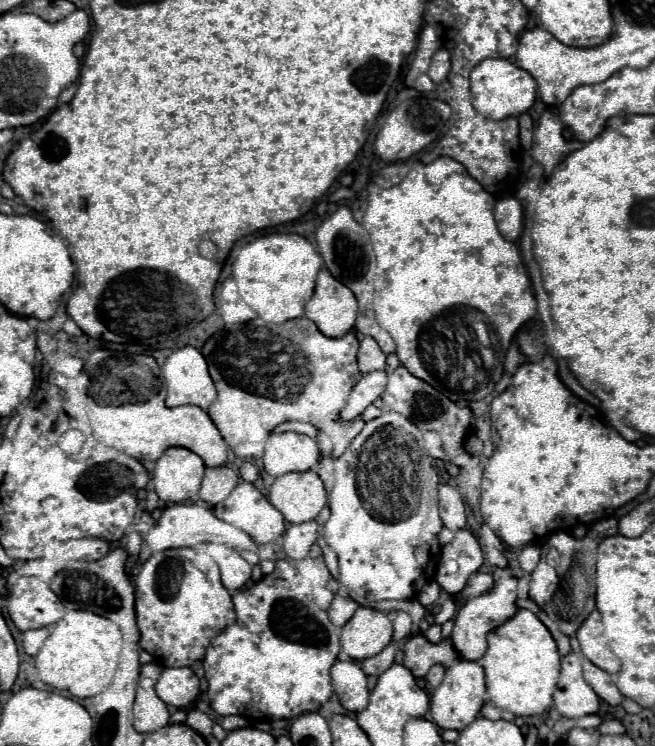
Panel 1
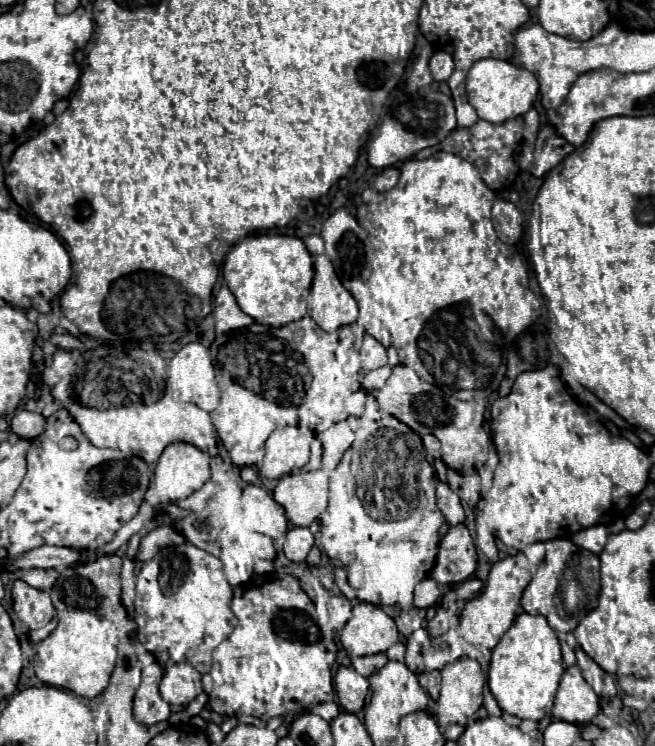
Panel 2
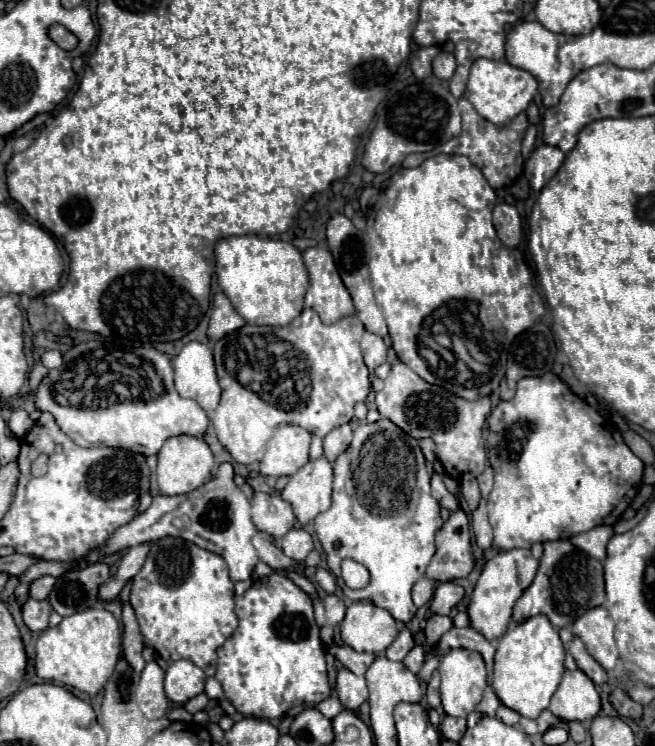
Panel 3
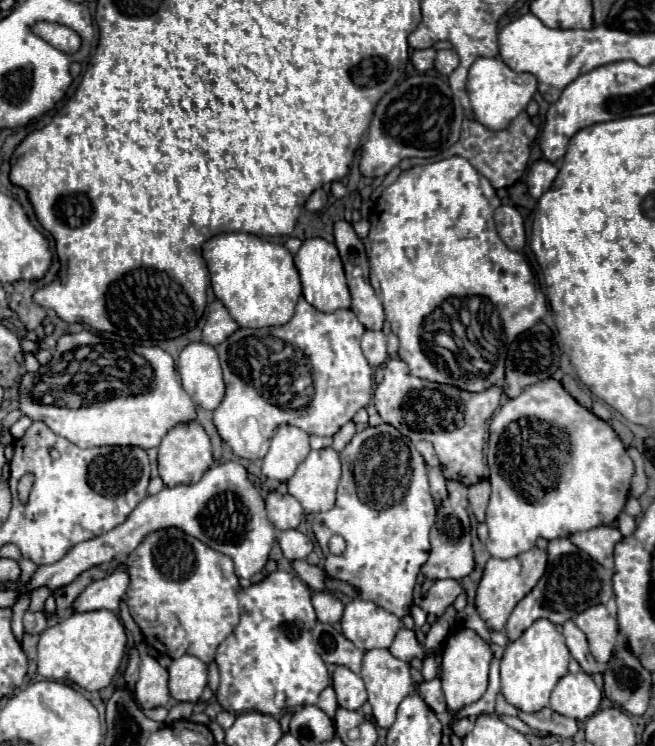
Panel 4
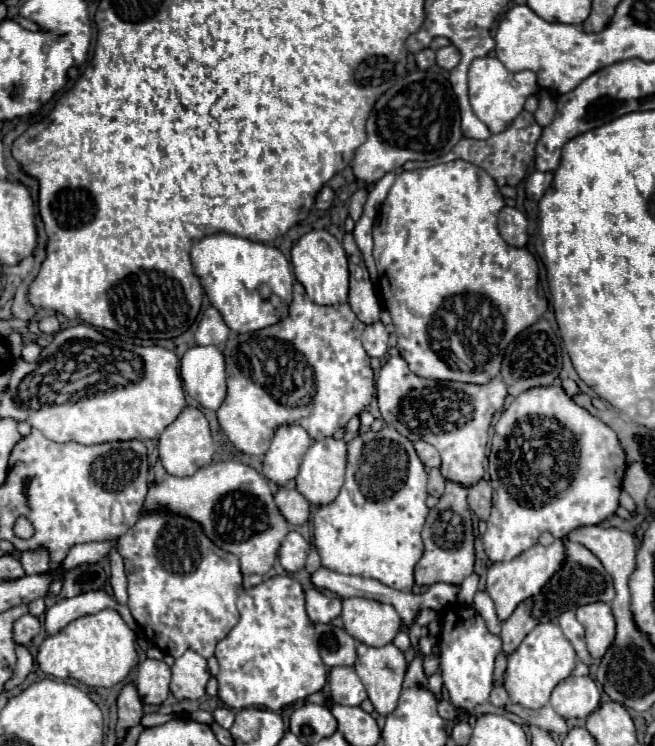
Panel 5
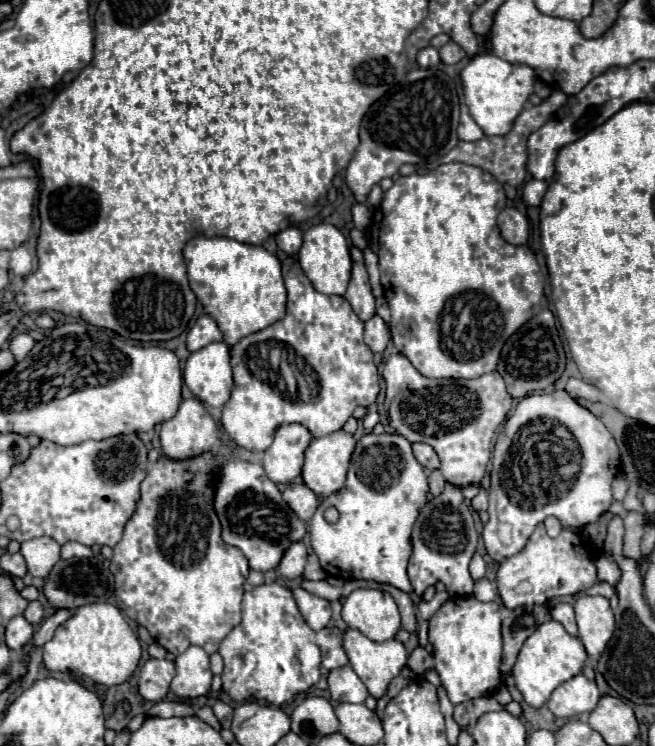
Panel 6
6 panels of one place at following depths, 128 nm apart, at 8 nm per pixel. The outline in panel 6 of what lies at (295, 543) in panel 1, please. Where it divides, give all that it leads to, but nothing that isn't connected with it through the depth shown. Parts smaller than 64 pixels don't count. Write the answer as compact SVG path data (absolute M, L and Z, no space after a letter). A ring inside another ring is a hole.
M296 542L296 544L290 544L290 548L284 552L282 560L280 560L280 574L284 578L296 578L302 574L304 570L304 564L306 564L306 546L304 542Z

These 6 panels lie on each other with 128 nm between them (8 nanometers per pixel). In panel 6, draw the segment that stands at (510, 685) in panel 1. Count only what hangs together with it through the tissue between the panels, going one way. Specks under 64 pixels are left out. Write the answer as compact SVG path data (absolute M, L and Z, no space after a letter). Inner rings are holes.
M550 620L540 624L540 628L536 628L534 634L524 642L518 654L518 660L512 668L512 680L514 680L514 686L520 690L524 702L532 708L540 708L548 702L556 686L580 674L584 660L586 660L584 644L578 638L570 636L562 628L562 624L556 624L556 620Z

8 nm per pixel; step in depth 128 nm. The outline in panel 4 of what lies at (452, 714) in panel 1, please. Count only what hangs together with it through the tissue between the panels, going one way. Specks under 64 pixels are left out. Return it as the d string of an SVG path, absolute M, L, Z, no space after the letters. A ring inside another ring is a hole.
M458 628L454 634L450 634L442 656L442 692L446 696L448 710L458 712L462 706L478 702L482 698L488 686L490 658L492 650L476 632L468 628Z

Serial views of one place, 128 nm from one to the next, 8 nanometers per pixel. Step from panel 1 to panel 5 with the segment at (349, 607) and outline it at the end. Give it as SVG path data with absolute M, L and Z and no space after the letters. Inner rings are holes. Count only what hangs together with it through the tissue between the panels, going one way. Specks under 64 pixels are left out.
M316 588L306 592L306 610L312 622L332 622L342 612L342 600L336 594L320 592Z

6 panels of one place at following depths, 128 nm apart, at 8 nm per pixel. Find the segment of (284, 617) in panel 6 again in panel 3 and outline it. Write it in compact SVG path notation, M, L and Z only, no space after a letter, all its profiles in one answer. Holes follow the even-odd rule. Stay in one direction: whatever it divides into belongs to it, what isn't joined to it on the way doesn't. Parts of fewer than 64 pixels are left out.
M272 574L268 580L254 582L236 598L234 612L240 624L218 648L214 678L242 716L278 720L294 706L314 706L332 694L312 600L292 580Z

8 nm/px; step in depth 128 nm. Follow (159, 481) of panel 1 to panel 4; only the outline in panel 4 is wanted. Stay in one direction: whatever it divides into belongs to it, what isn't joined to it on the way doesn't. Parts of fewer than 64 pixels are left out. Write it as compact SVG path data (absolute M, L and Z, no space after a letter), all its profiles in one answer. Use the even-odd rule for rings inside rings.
M198 422L178 424L172 428L158 446L158 472L164 486L174 488L176 484L196 484L200 476L212 466L212 446L204 428Z

